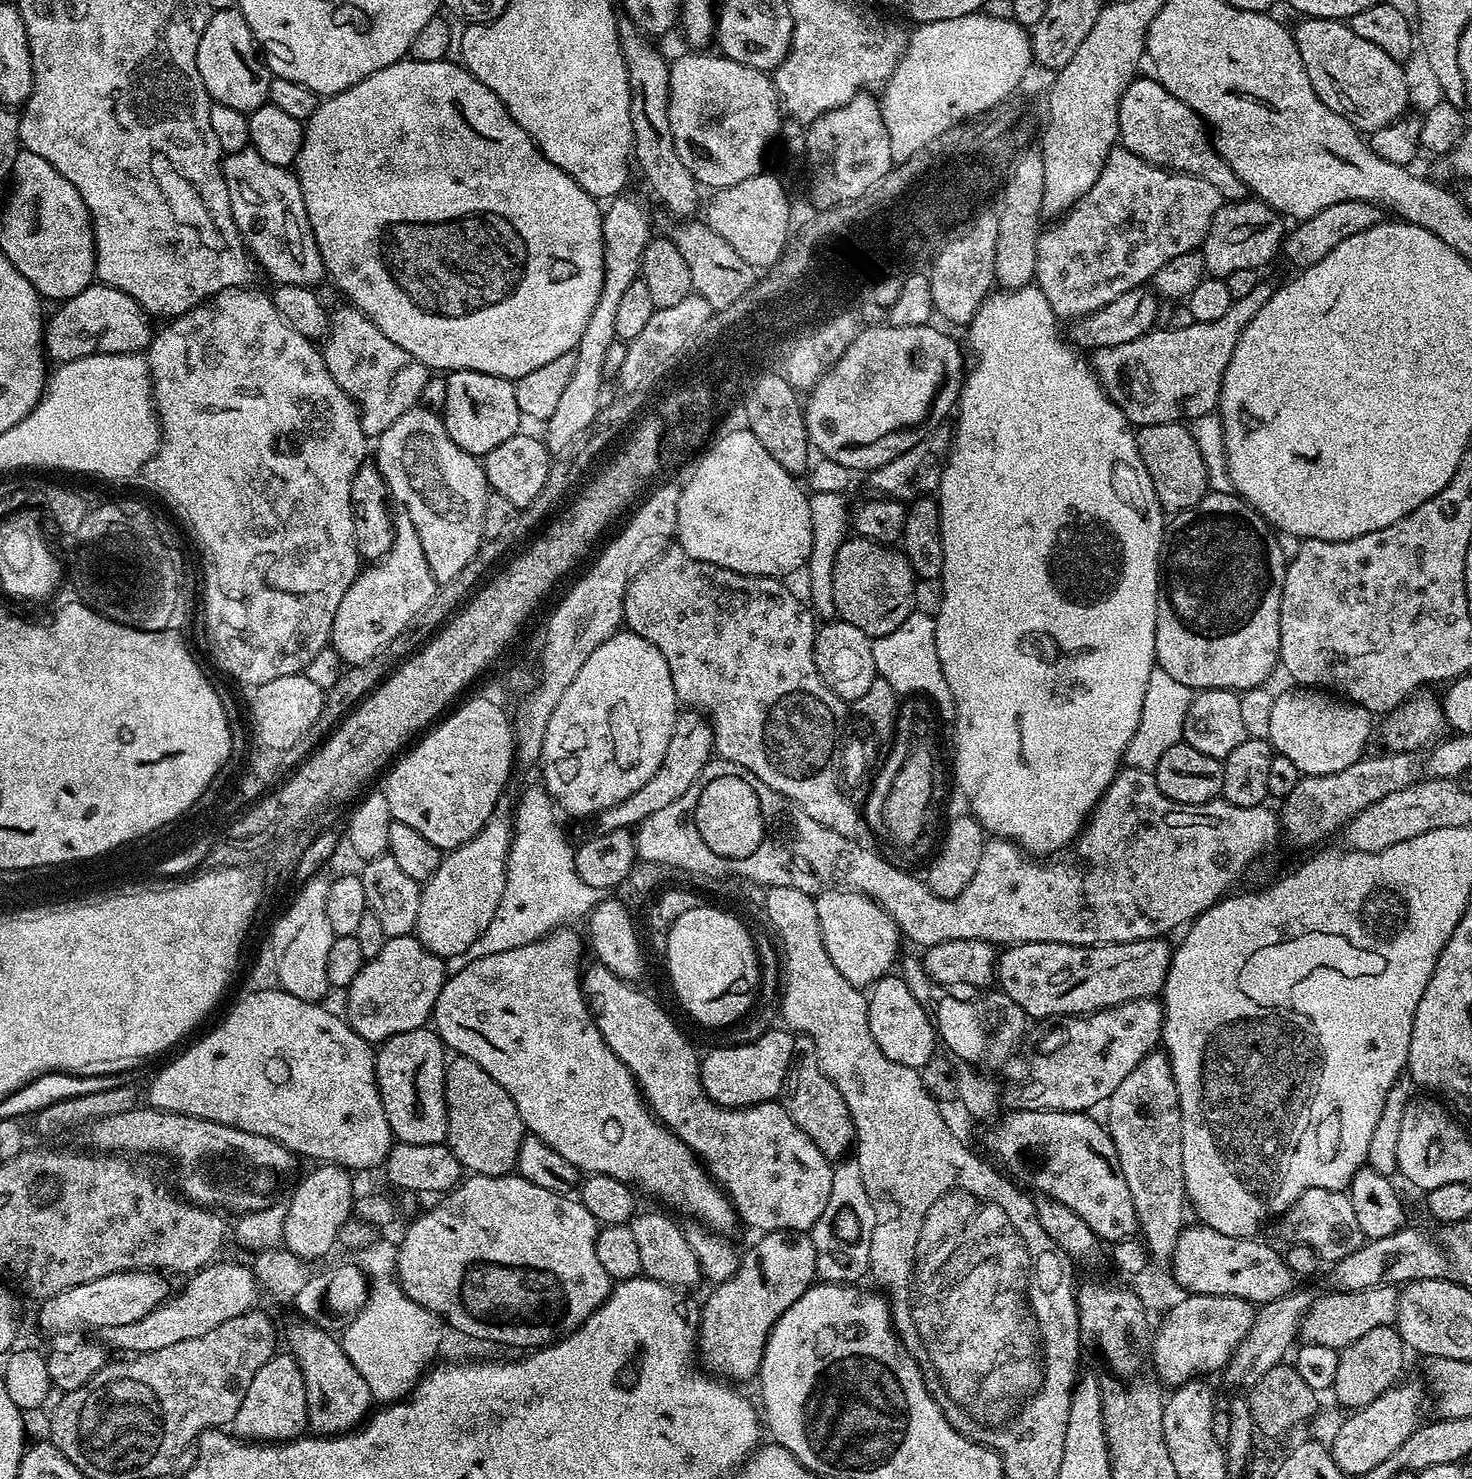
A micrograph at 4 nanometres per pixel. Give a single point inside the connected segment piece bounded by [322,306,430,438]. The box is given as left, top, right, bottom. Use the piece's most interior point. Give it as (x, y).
(384, 382)

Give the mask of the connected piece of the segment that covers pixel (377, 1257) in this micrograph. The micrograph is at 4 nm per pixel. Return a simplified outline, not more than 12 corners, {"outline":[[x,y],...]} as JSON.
{"outline":[[397,1245],[359,1253],[371,1281],[342,1332],[373,1401],[413,1391],[446,1325],[393,1279]]}

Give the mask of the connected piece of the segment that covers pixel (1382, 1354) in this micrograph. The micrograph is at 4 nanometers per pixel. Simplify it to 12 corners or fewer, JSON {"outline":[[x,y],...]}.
{"outline":[[1378,1326],[1339,1349],[1331,1391],[1365,1408],[1401,1379],[1404,1339]]}

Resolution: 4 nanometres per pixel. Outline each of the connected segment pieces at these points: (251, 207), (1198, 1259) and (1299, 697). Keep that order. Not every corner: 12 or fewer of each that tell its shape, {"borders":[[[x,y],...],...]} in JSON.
{"borders":[[[223,157],[230,210],[277,285],[325,279],[295,171]],[[1203,1222],[1176,1239],[1185,1293],[1261,1306],[1298,1278],[1266,1241]],[[1314,688],[1276,696],[1268,740],[1305,776],[1365,755],[1373,713]]]}

